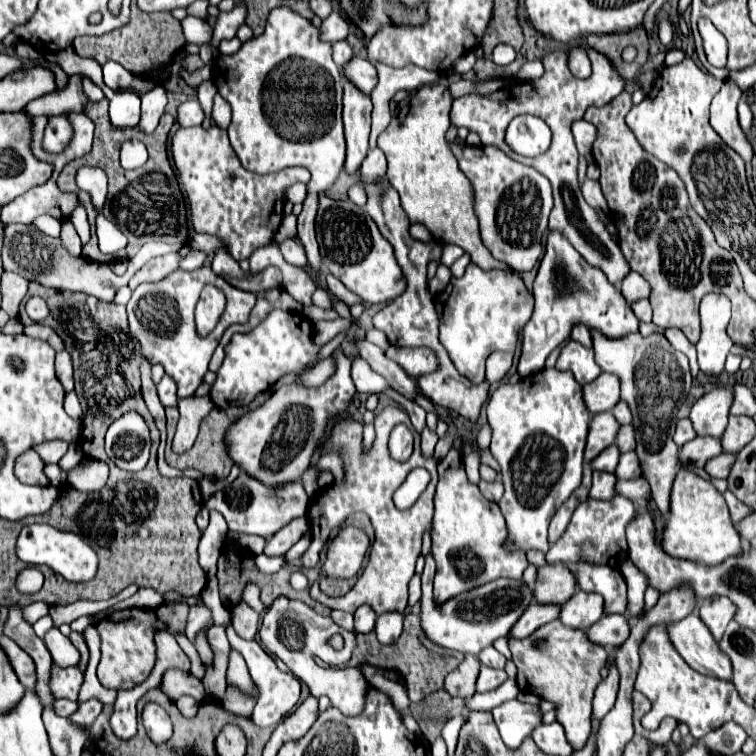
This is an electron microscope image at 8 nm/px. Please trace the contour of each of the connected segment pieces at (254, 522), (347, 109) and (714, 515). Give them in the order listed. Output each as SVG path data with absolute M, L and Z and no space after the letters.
M240 474L228 488L216 492L206 506L216 508L222 512L222 516L228 520L228 528L236 534L256 534L262 538L274 536L284 524L298 516L306 516L310 498L302 488L302 482L288 484L280 490L272 490L264 486L262 482L256 482L254 478L246 478L246 474Z
M344 78L343 88L342 120L344 134L346 134L344 170L348 174L356 174L368 154L372 102L370 102L370 96L360 94L360 90L356 90L356 86L352 86L346 78Z
M680 468L674 478L670 496L670 516L664 526L660 546L666 554L674 558L694 560L708 566L716 566L718 562L724 562L724 558L746 550L738 532L734 530L734 524L730 520L728 508L724 506L724 498L720 498L720 492L712 486L708 478L702 478L688 468Z

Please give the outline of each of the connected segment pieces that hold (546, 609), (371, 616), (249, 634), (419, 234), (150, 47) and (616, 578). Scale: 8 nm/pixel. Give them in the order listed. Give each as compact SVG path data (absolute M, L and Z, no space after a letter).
M532 602L524 614L518 618L518 622L512 626L508 638L526 638L530 636L534 630L538 630L540 626L556 620L560 614L560 606L552 606L552 604L536 604Z
M366 604L360 606L356 610L356 614L354 614L354 628L356 628L356 632L362 632L362 634L372 632L374 630L374 624L376 624L374 610L370 606L366 606Z
M240 602L232 608L232 626L236 630L236 634L244 640L256 640L258 636L258 612L254 612L246 602Z
M412 224L412 226L410 226L410 236L412 236L414 240L420 240L420 242L430 242L430 240L432 240L432 234L430 234L428 228L422 226L422 224Z
M132 2L132 18L126 26L104 36L80 36L74 40L72 46L76 54L82 58L94 58L98 64L114 60L122 64L126 70L142 74L142 72L152 72L152 68L158 64L160 66L172 64L174 56L178 54L180 48L184 48L184 44L186 40L184 40L180 22L172 18L170 12L146 14L136 6L136 2Z
M564 562L564 566L574 574L580 590L596 592L604 598L604 614L626 612L626 582L618 570L592 562Z

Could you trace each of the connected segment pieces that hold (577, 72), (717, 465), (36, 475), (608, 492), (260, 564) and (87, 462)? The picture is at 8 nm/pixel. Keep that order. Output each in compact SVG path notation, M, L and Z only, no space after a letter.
M570 48L568 50L568 68L576 78L588 78L592 72L590 58L584 48Z
M720 454L712 460L708 460L704 470L710 478L728 478L728 470L732 468L734 460L736 460L736 456L732 456L732 454Z
M26 450L16 458L14 474L20 482L48 482L44 474L44 462L34 450Z
M592 474L592 488L590 488L590 498L596 500L612 500L614 498L614 484L616 476L614 474Z
M264 554L254 556L254 566L256 566L260 572L264 572L264 574L274 574L274 572L278 572L284 564L286 564L286 562L284 562L282 556L276 556L276 558L268 558L268 556L264 556Z
M84 458L68 470L68 484L78 490L102 490L108 480L108 466L100 460Z

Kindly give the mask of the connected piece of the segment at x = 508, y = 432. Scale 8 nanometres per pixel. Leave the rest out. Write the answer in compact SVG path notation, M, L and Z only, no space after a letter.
M544 368L532 376L522 378L518 384L500 384L488 402L488 424L492 428L490 452L498 460L504 476L504 498L498 502L508 528L504 542L506 550L540 550L548 552L548 524L552 512L580 486L582 482L582 458L588 434L588 422L592 414L584 406L580 396L580 384L570 372L556 368Z

